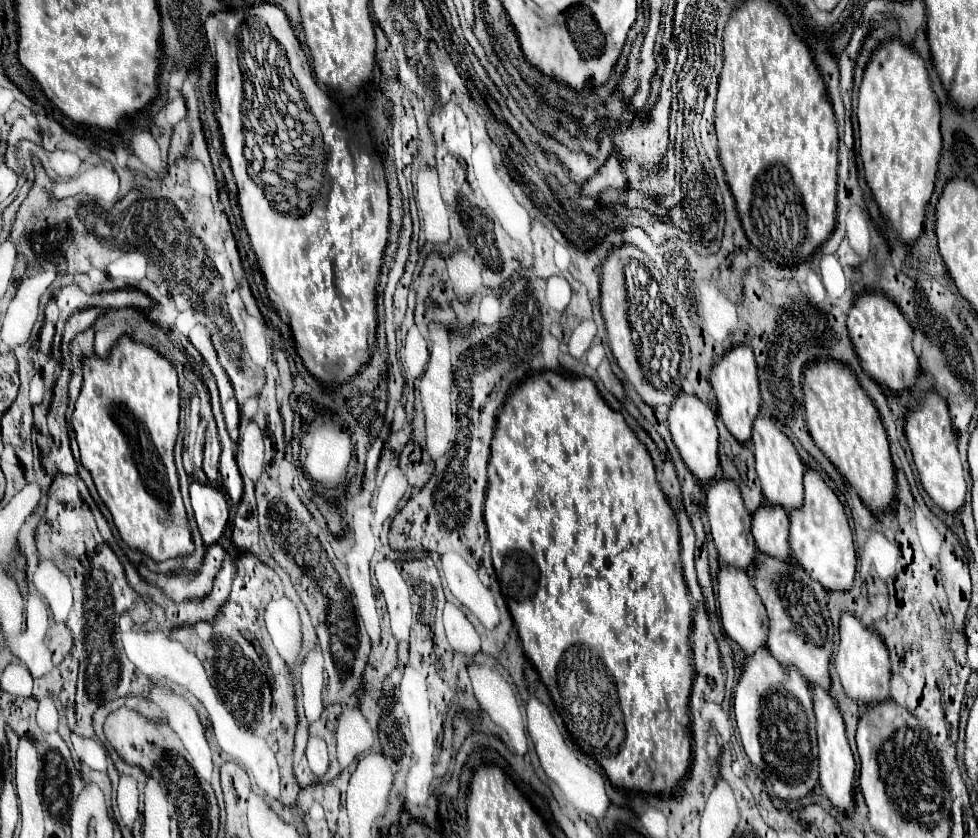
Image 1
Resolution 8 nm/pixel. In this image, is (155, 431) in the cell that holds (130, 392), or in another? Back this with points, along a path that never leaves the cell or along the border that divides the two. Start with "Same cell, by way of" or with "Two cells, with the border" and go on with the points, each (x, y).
Same cell, by way of (147, 408)

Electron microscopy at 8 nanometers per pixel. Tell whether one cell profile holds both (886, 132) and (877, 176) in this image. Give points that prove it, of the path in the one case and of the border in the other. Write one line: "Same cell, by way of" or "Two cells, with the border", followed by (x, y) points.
Same cell, by way of (881, 170)

